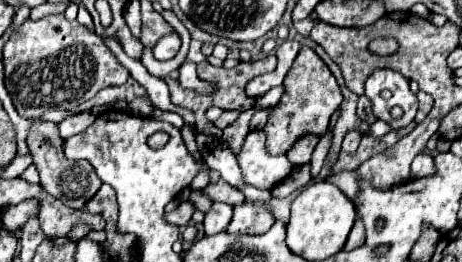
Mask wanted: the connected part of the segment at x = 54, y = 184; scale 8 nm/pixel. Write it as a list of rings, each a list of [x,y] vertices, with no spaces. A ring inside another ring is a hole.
[[[32,119],[32,127],[30,127],[30,133],[28,133],[28,149],[30,149],[34,163],[40,169],[40,183],[44,185],[44,189],[50,195],[58,197],[66,207],[72,207],[72,209],[84,207],[84,203],[90,199],[90,195],[94,195],[100,189],[102,183],[100,183],[94,167],[74,167],[76,161],[66,159],[64,139],[60,137],[56,123]]]

